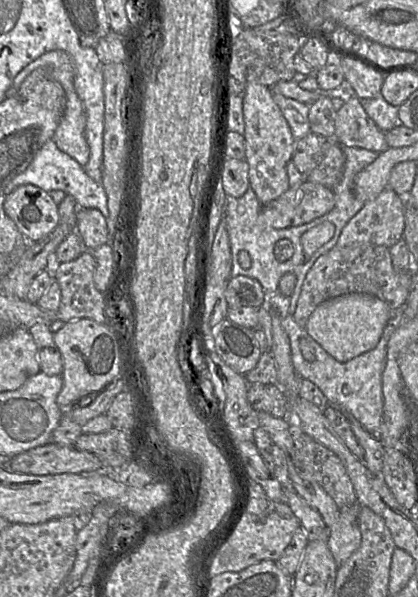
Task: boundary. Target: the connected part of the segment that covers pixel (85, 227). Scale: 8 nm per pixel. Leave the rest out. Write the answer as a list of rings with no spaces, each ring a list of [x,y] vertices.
[[[78,208],[76,231],[88,250],[95,250],[108,242],[106,218],[95,208]]]

